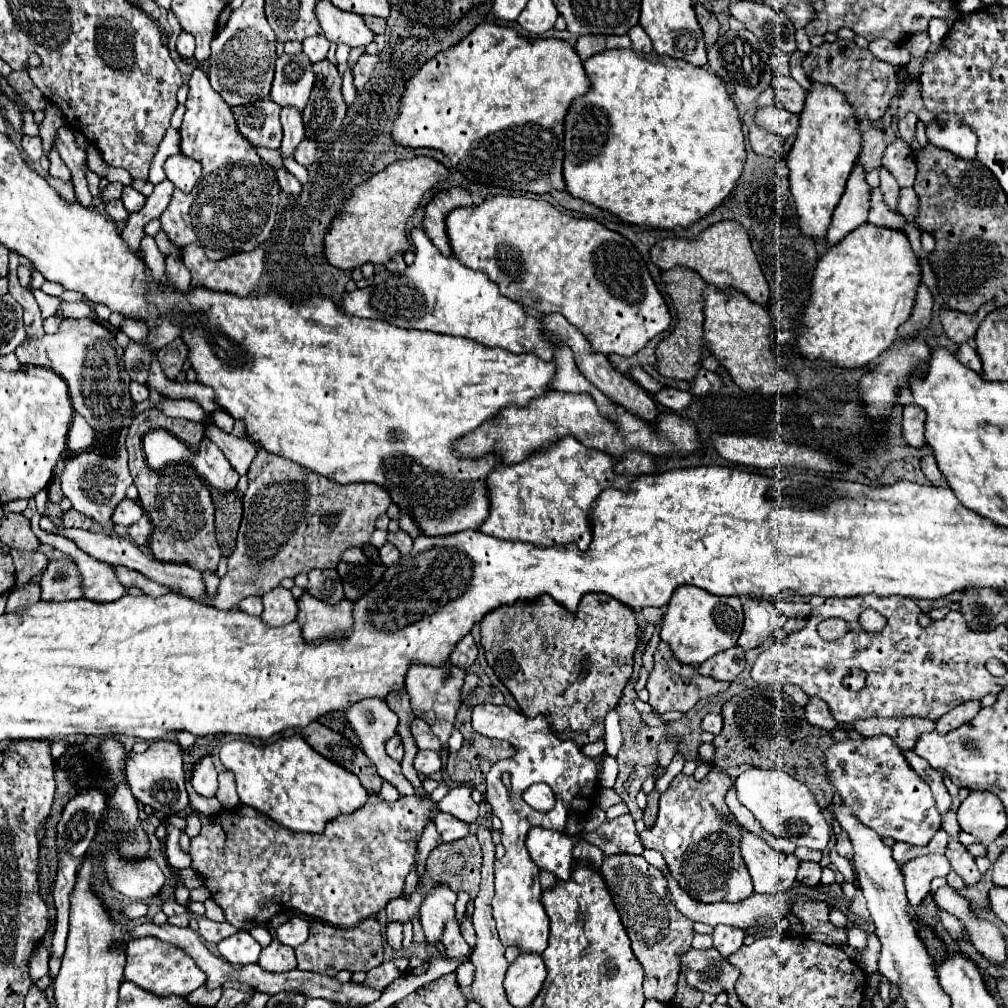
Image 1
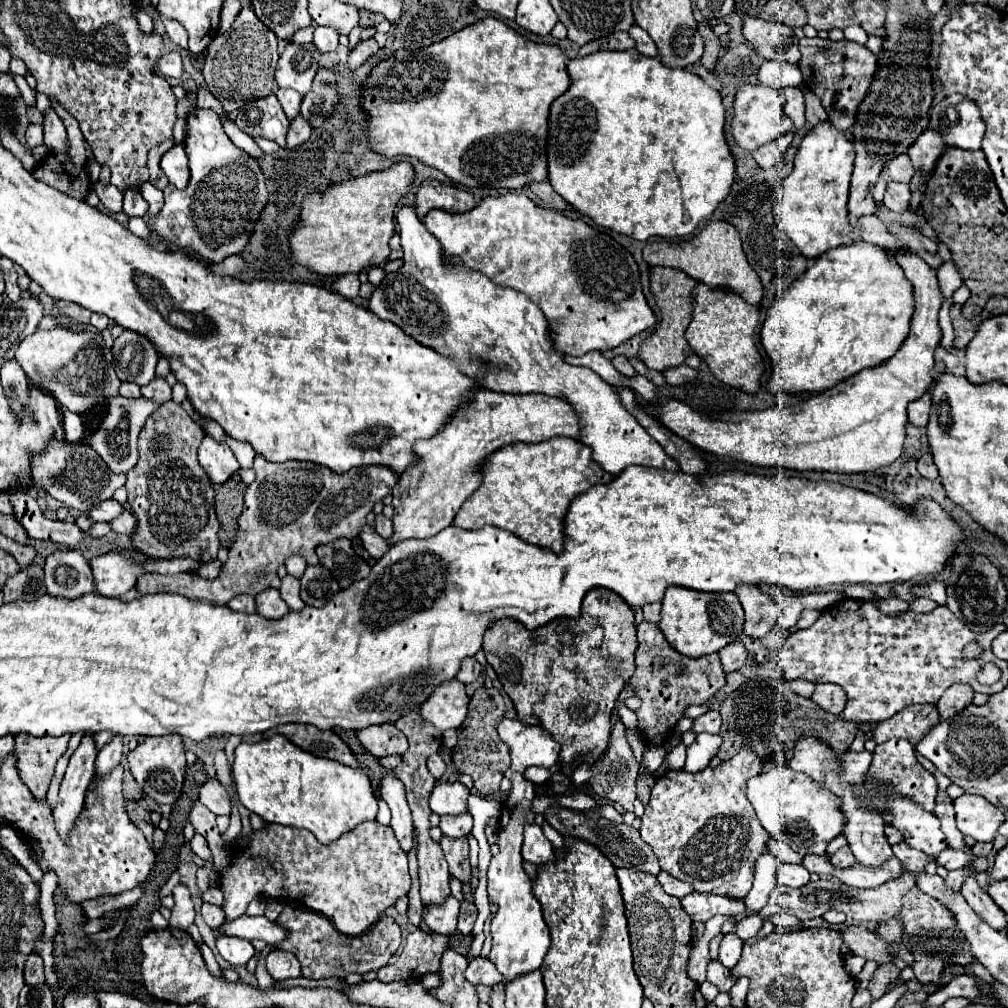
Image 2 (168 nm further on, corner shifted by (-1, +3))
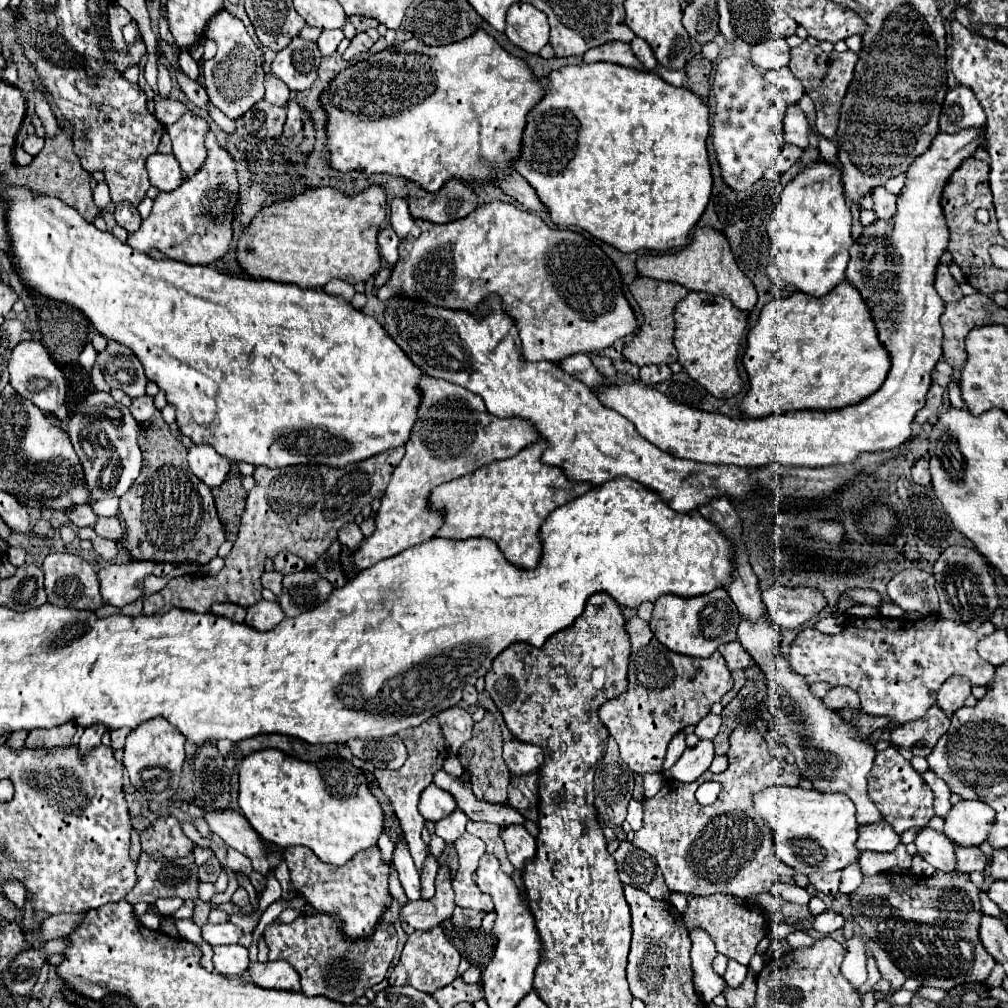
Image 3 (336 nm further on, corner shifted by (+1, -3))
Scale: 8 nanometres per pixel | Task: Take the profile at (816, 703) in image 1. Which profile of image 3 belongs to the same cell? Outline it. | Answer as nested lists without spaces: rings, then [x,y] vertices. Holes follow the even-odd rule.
[[[836,686],[832,688],[826,698],[824,698],[826,706],[834,708],[834,710],[844,710],[844,708],[858,708],[860,706],[860,698],[856,690],[850,690],[846,686]]]

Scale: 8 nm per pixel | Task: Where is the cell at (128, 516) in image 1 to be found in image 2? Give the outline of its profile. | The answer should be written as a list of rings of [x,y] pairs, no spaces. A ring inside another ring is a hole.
[[[110,498],[110,500],[104,500],[102,504],[90,508],[90,516],[92,516],[94,522],[112,522],[112,520],[114,520],[116,516],[120,516],[120,512],[124,512],[124,510],[126,510],[126,508],[124,508],[118,500]]]

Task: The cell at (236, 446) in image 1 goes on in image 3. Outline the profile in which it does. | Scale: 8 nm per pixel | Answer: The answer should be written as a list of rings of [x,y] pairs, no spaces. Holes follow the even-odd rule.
[[[90,392],[72,412],[66,424],[68,438],[82,462],[86,488],[90,490],[90,504],[106,496],[122,496],[134,484],[142,468],[142,452],[136,442],[138,422],[130,410],[112,400],[106,392]]]

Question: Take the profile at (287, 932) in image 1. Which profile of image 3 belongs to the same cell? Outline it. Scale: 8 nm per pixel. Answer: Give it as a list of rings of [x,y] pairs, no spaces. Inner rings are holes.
[[[206,922],[206,924],[202,926],[202,938],[204,938],[204,942],[208,942],[210,946],[236,944],[242,934],[244,934],[244,932],[242,932],[238,926],[230,924],[230,922],[226,922],[226,924],[210,924],[210,922]]]

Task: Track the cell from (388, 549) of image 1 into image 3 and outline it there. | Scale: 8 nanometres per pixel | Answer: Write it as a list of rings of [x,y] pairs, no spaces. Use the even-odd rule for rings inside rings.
[[[356,524],[344,526],[344,528],[338,532],[338,542],[344,544],[344,546],[348,546],[350,550],[358,548],[358,544],[360,544],[362,538],[364,538],[364,536],[362,536],[362,532],[360,532],[360,528],[358,528]]]

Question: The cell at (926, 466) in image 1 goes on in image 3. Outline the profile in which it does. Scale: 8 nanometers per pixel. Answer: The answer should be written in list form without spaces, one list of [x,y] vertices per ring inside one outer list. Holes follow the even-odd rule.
[[[920,458],[920,460],[918,460],[914,466],[912,466],[912,480],[914,480],[916,484],[922,484],[922,486],[930,484],[930,470],[928,470],[928,460]]]

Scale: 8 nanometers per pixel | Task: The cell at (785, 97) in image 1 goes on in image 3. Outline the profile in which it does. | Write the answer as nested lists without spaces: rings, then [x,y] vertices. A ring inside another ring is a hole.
[[[788,106],[788,114],[784,120],[784,134],[786,134],[786,142],[796,144],[798,148],[808,148],[808,140],[810,140],[810,128],[806,122],[804,112],[800,110],[800,106]]]

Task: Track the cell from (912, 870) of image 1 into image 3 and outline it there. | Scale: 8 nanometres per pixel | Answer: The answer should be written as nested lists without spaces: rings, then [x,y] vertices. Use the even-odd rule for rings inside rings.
[[[956,848],[956,870],[960,872],[974,872],[984,870],[988,864],[988,858],[980,852],[980,848]]]

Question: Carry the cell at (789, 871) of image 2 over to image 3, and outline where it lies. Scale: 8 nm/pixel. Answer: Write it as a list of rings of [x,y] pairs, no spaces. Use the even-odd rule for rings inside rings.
[[[778,882],[778,884],[772,886],[770,894],[780,898],[780,900],[784,900],[784,902],[798,902],[798,904],[808,904],[810,902],[808,892],[804,888],[800,888],[800,886],[796,886],[796,884]]]

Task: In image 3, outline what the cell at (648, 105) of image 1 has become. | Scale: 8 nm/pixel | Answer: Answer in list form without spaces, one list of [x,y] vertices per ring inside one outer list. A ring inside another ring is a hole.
[[[570,64],[562,66],[548,74],[546,80],[546,94],[544,98],[530,110],[526,118],[526,130],[522,132],[522,156],[514,162],[514,170],[526,178],[526,182],[536,190],[540,202],[548,208],[548,214],[554,224],[558,226],[578,226],[590,232],[594,238],[614,246],[620,252],[636,252],[642,248],[666,252],[672,248],[680,248],[686,244],[688,232],[698,222],[702,212],[706,210],[710,192],[712,192],[712,174],[708,164],[708,150],[706,138],[710,132],[708,124],[708,108],[702,100],[684,88],[676,88],[664,82],[656,72],[640,72],[634,68],[618,66],[618,64]]]

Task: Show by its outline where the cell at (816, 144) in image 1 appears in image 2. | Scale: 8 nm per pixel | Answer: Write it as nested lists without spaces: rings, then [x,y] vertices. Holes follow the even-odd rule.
[[[830,120],[818,122],[802,138],[794,156],[794,170],[782,182],[782,194],[774,214],[780,228],[806,258],[818,258],[826,250],[854,240],[846,208],[852,166],[854,142],[838,128],[832,128]]]

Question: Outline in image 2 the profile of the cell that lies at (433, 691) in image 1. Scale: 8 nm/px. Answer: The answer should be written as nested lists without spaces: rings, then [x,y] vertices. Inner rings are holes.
[[[452,678],[448,684],[440,684],[432,696],[420,706],[420,716],[434,724],[440,732],[448,728],[460,728],[468,710],[468,694],[460,680]]]

